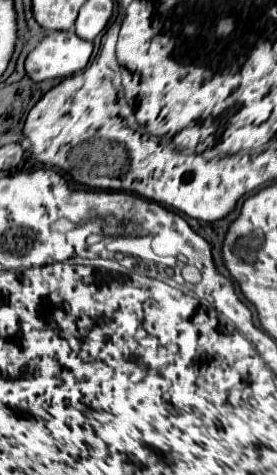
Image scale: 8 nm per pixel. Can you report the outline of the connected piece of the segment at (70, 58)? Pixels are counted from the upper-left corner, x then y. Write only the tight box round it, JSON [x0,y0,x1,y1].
[26,29,92,81]

